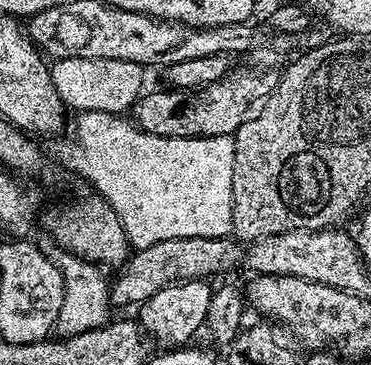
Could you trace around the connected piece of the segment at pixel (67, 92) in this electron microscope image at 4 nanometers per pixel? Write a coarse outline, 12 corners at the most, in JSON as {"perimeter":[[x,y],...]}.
{"perimeter":[[61,57],[53,87],[68,110],[123,115],[144,66]]}

